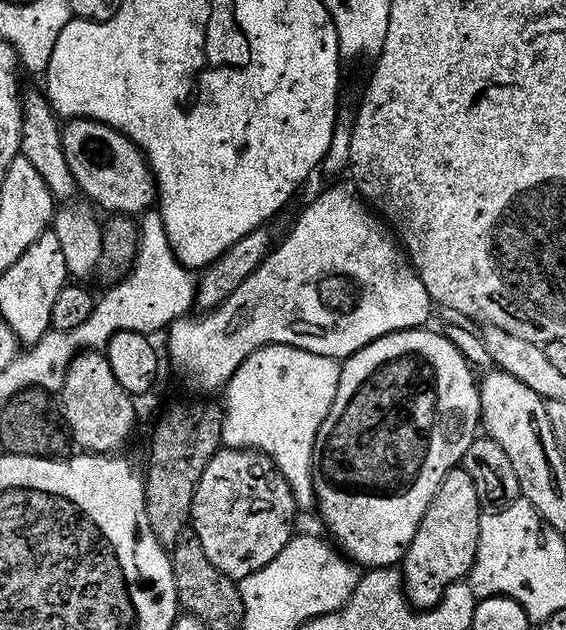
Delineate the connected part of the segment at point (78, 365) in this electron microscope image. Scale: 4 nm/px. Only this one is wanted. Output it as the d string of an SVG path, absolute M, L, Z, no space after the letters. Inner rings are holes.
M104 351L74 355L65 385L59 393L59 403L74 441L82 444L85 447L82 449L89 454L120 453L137 420L137 412L133 409L134 397L119 386L119 378L115 378L115 370L111 370L111 362Z

